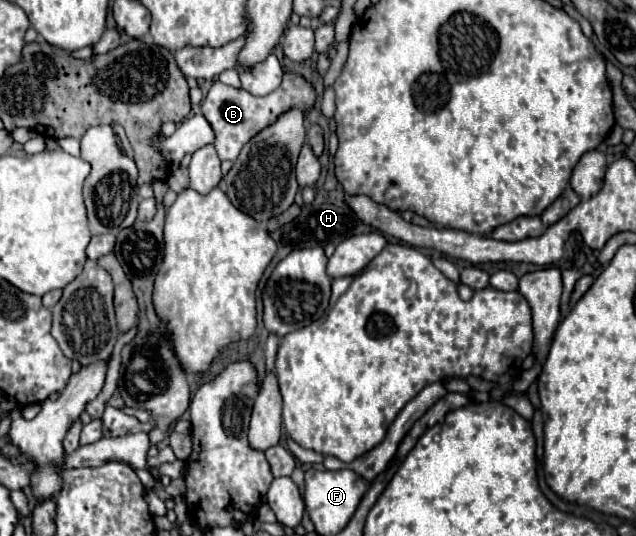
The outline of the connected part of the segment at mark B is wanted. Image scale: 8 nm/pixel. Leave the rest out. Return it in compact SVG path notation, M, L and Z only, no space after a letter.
M285 67L283 83L279 89L265 97L257 97L247 93L245 89L235 89L231 85L225 85L221 81L213 81L207 97L201 103L201 113L209 121L209 125L215 129L215 149L219 153L221 161L235 161L241 147L255 137L255 133L263 131L271 121L277 121L279 115L283 115L287 109L301 109L303 113L311 111L315 105L315 89L313 85L299 73L293 73Z

